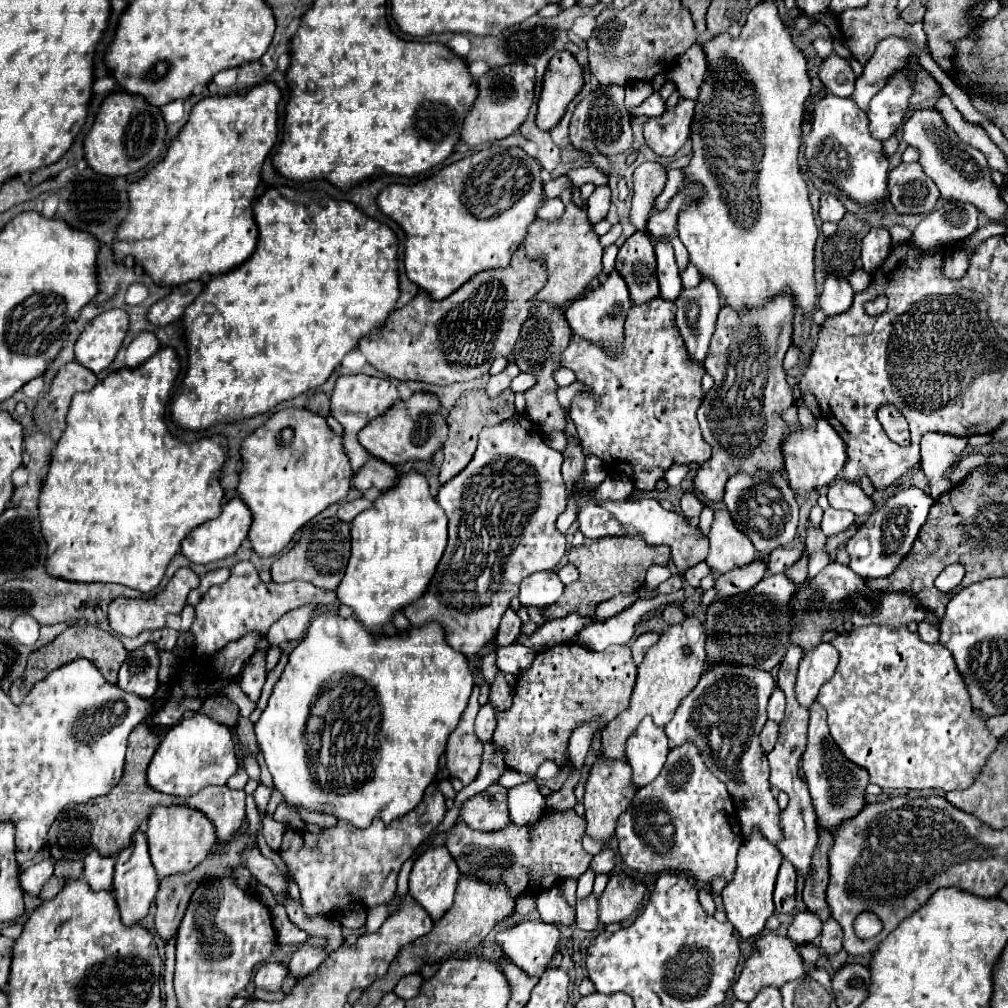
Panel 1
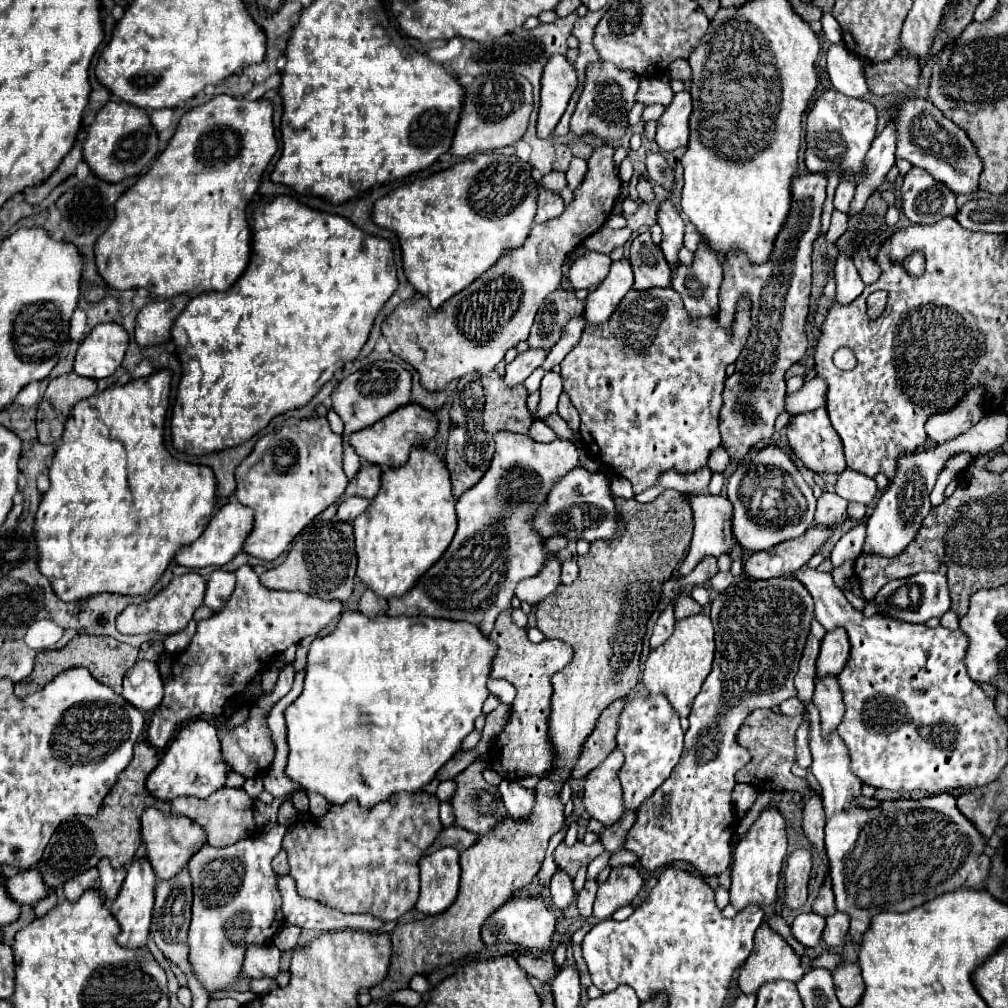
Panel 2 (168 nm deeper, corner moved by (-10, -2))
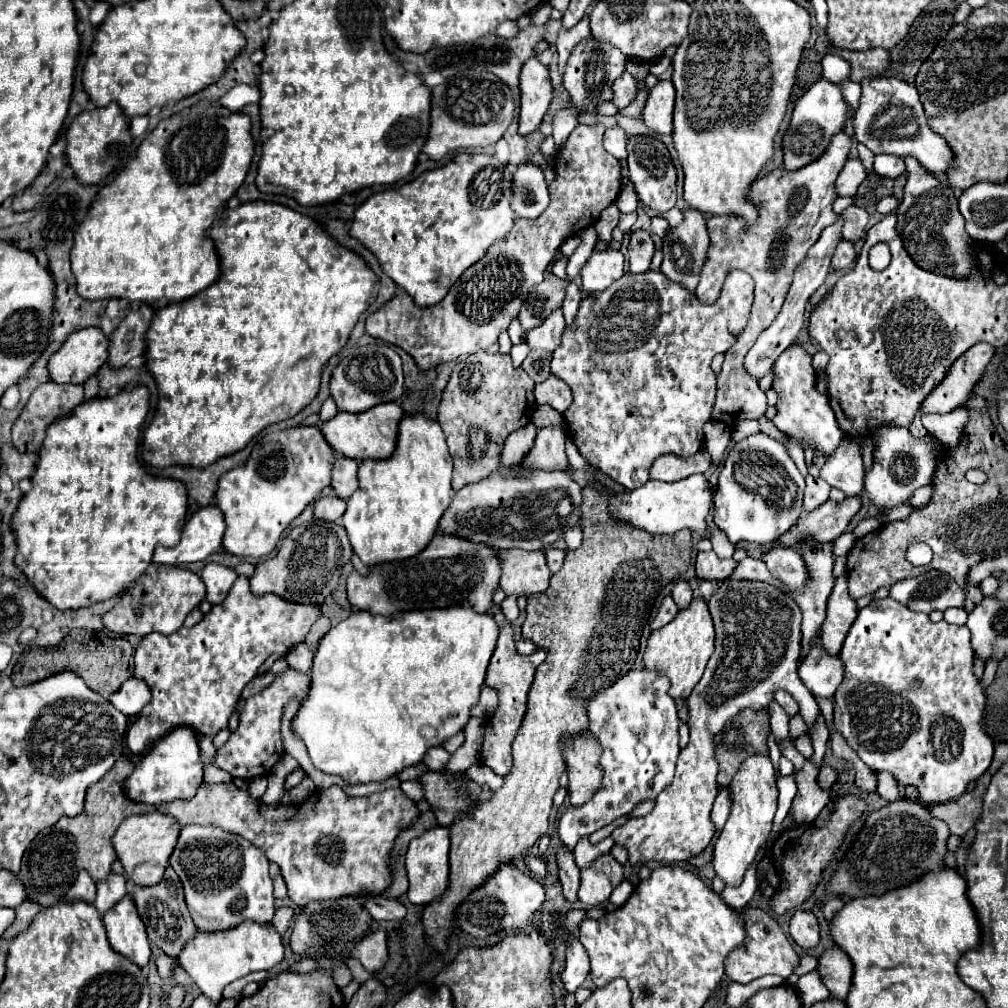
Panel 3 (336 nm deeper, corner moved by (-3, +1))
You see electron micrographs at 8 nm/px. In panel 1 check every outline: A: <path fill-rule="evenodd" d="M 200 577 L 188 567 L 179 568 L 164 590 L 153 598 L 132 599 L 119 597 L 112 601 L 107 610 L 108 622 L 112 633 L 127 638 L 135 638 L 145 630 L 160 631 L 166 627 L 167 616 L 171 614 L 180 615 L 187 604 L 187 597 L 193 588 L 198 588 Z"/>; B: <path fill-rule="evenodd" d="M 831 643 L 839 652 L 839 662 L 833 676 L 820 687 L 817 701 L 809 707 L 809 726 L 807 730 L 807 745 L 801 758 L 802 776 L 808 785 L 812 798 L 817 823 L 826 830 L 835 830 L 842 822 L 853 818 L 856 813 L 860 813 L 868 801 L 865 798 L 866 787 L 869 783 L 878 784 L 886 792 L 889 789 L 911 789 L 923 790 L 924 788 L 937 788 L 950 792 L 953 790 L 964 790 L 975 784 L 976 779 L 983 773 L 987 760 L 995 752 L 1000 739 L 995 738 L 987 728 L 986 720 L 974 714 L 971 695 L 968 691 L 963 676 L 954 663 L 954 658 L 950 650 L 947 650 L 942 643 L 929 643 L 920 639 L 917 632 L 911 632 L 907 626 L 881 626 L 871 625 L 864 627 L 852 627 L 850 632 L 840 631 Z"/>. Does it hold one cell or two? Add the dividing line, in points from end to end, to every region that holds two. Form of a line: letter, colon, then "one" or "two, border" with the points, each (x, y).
A: one
B: two, border (816, 701), (825, 710), (829, 734), (839, 751), (848, 760), (867, 772), (869, 782)

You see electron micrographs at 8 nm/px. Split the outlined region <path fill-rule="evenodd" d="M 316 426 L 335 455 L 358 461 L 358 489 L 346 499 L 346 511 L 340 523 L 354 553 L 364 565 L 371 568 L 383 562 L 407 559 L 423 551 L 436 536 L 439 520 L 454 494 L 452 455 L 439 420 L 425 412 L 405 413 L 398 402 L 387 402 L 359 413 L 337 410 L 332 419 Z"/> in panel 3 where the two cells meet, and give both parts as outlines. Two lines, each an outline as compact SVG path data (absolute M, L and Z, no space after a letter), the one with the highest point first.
M387 402L359 413L337 410L332 419L322 421L316 426L335 455L342 455L358 462L379 460L393 454L397 444L399 421L404 413L398 402Z
M425 412L404 413L399 421L397 444L393 454L385 459L358 462L358 489L346 499L347 507L341 524L348 535L354 553L364 565L382 564L418 555L436 536L443 512L451 503L452 455L449 454L445 433L437 418Z

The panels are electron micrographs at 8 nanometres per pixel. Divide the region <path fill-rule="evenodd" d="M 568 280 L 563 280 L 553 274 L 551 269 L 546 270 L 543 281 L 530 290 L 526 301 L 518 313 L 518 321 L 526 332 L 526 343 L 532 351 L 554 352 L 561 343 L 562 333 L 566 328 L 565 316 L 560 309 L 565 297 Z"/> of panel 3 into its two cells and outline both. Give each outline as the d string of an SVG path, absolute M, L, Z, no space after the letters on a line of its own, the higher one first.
M551 269L546 270L543 281L530 290L518 313L518 321L525 332L541 325L546 316L562 306L568 282L553 274Z
M555 309L541 325L526 332L526 343L532 351L554 352L561 343L562 333L566 328L562 309Z

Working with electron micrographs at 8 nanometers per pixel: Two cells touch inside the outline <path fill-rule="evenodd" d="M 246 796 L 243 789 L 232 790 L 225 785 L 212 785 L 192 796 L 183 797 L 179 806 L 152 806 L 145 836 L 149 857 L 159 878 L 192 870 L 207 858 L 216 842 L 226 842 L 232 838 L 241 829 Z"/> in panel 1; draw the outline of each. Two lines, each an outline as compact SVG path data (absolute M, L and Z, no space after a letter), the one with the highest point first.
M208 786L196 794L183 797L179 806L198 810L214 824L217 842L226 842L241 829L245 815L247 794L242 790L232 790L228 786Z
M152 806L149 810L148 830L145 832L148 853L159 878L180 871L190 871L203 862L217 842L214 824L198 810L183 806Z

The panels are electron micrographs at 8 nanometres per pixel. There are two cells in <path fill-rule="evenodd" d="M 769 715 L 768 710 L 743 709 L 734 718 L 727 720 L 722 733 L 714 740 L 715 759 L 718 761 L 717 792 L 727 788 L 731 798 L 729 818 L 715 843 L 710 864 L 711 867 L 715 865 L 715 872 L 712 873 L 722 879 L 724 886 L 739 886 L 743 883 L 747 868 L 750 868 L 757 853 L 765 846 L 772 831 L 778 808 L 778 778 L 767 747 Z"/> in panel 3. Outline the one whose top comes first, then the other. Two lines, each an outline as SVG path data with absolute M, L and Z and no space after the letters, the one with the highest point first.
M746 708L739 711L734 718L727 720L722 733L718 734L717 739L714 740L715 759L718 761L717 792L720 792L721 789L726 789L730 785L734 775L739 772L743 759L753 753L768 752L769 715L768 710L755 711L754 709Z
M757 752L743 759L739 772L727 786L730 794L730 813L725 826L715 843L711 867L724 886L739 886L743 883L747 868L754 862L757 853L765 846L772 831L773 819L778 808L777 775L769 752Z

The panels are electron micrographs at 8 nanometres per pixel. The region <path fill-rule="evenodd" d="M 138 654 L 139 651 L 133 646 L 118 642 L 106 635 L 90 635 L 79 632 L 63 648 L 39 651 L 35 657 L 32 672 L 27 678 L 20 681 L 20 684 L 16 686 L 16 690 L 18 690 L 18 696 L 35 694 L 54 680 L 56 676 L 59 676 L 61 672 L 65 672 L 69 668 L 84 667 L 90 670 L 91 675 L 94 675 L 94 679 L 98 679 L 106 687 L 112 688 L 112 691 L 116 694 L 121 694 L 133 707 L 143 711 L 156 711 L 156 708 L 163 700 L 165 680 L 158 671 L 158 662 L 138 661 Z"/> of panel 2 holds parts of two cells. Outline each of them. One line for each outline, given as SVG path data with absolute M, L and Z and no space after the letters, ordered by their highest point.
M79 632L69 640L63 648L53 648L49 650L39 651L35 657L32 672L20 681L16 686L18 696L26 696L26 694L35 694L42 690L46 684L50 683L61 672L74 667L84 667L90 670L94 679L98 679L105 684L106 687L112 688L116 694L121 694L123 690L123 679L129 668L133 668L136 663L139 651L133 646L123 642L118 642L116 639L111 639L106 635L90 635L85 632Z
M136 661L123 679L121 696L140 710L156 711L165 693L164 682L160 676L158 662Z

